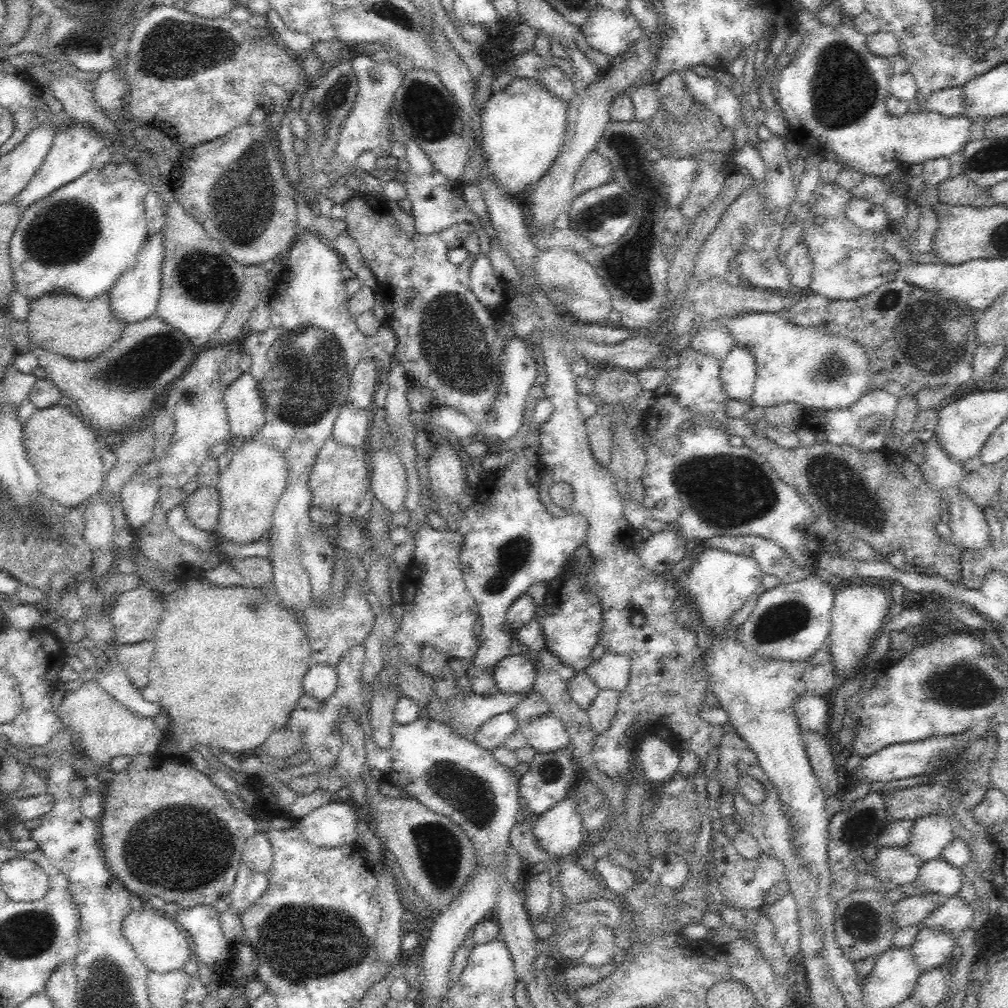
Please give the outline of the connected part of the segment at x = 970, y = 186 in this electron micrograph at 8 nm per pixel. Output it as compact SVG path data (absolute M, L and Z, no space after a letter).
M963 173L954 178L948 177L936 187L939 200L944 204L974 206L975 208L988 208L995 205L992 198L988 196L988 189L976 186Z

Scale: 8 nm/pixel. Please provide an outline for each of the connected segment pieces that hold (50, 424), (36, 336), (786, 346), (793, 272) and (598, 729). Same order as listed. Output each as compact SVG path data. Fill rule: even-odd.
M63 405L36 409L23 426L22 438L26 457L40 476L40 489L48 500L74 508L100 493L105 479L101 454L105 448L96 441L99 433L86 425L80 416Z
M108 293L88 301L72 294L46 294L31 301L26 323L30 347L36 346L72 360L92 359L109 350L127 325L112 314Z
M742 313L720 317L721 325L728 329L735 344L746 348L757 363L757 375L749 398L754 406L763 409L784 403L798 403L807 409L841 409L853 405L868 392L871 383L870 359L864 348L844 336L834 336L822 328L798 326L778 313Z
M802 239L790 248L783 264L787 268L788 277L792 282L795 293L804 293L804 289L811 284L813 263L810 252Z
M604 688L594 698L594 702L586 708L590 725L596 735L602 734L610 728L610 722L614 720L616 710L618 710L618 702L619 692Z

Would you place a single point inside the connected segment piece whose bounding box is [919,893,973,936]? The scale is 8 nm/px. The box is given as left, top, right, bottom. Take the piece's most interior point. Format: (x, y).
(953, 914)

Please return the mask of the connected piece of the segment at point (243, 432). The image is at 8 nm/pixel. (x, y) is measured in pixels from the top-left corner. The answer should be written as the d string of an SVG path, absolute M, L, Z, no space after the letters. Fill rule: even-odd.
M242 373L223 392L230 427L230 439L234 437L250 440L265 423L267 411L264 394L257 380L249 373Z

